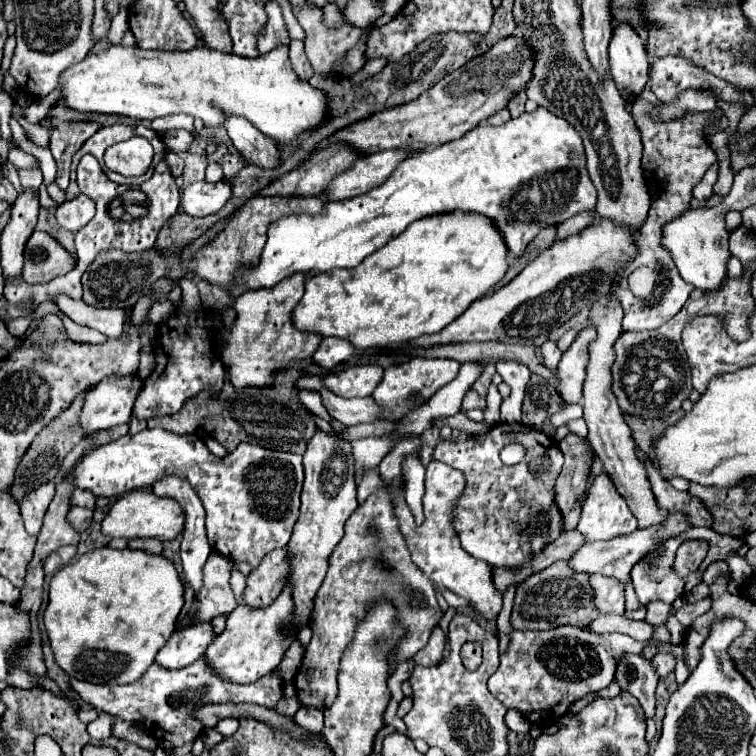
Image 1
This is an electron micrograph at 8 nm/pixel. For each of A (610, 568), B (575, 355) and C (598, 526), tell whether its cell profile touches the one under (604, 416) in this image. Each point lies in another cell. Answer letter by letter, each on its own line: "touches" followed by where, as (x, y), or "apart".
A: touches (652, 524)
B: touches (588, 359)
C: touches (622, 496)

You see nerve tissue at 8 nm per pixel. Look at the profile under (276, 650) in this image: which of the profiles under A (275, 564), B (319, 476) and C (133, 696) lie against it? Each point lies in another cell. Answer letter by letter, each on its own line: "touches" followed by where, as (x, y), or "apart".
A: touches (267, 604)
B: touches (294, 606)
C: touches (228, 679)

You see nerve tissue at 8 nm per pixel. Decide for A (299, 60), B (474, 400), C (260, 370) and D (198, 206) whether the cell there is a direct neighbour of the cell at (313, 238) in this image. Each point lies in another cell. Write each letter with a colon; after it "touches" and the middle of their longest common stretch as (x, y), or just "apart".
A: apart
B: apart
C: touches (269, 286)
D: apart

